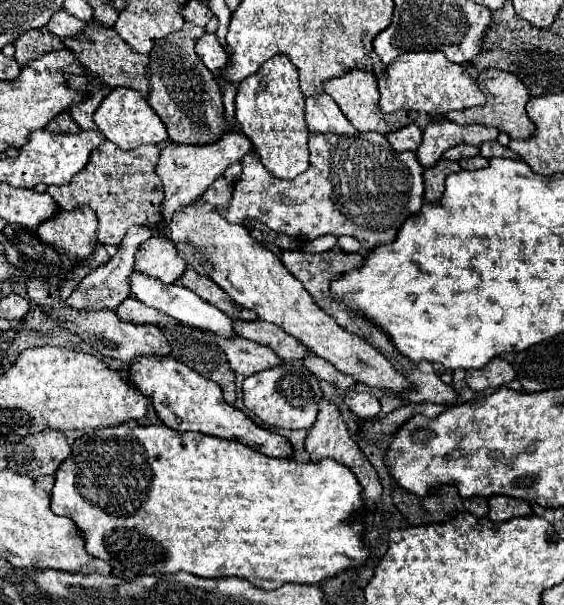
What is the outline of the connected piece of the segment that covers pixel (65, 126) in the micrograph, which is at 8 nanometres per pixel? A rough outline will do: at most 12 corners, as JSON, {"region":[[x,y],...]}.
{"region":[[68,112],[58,114],[46,128],[54,134],[78,134]]}

